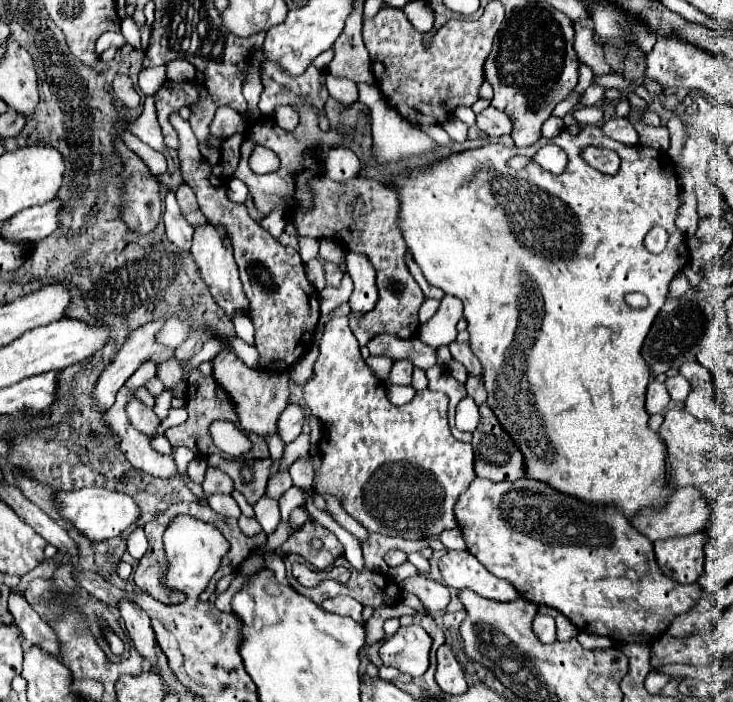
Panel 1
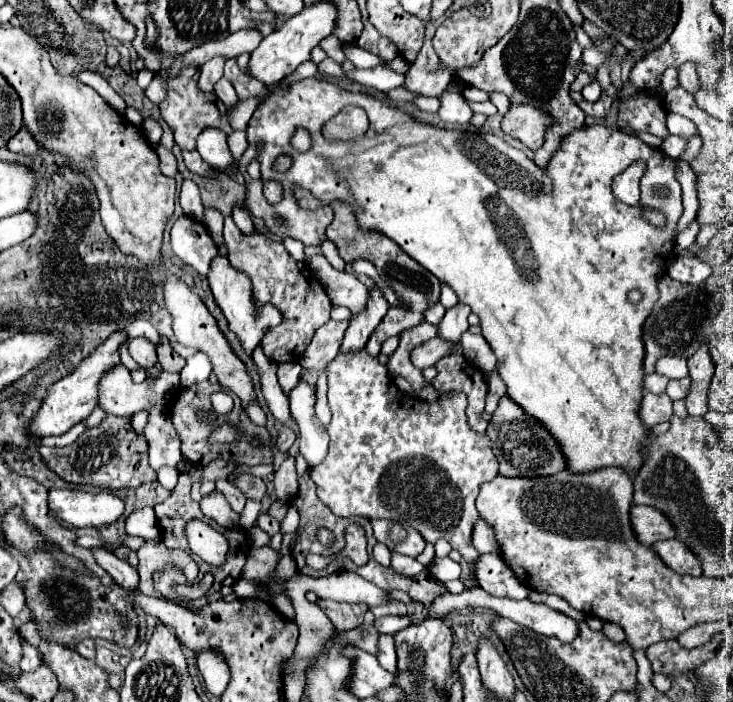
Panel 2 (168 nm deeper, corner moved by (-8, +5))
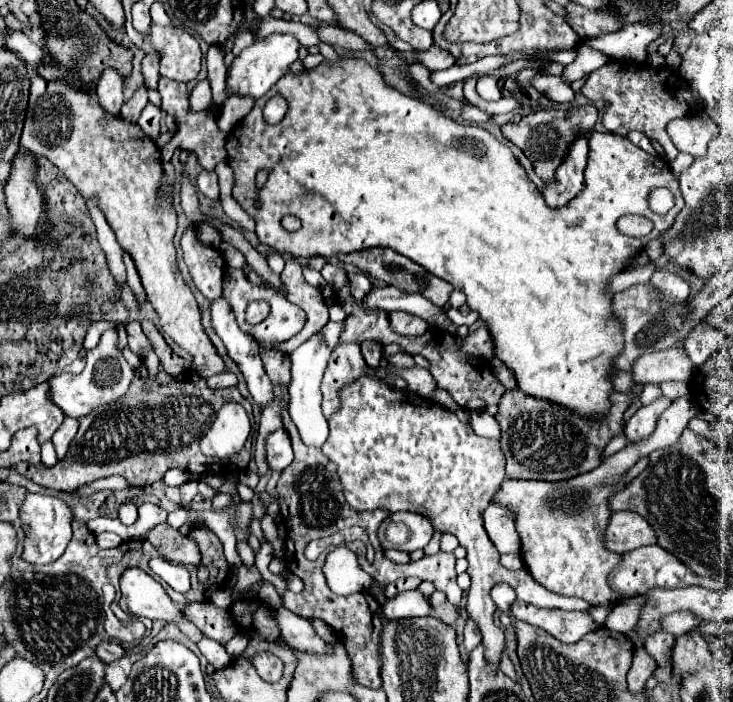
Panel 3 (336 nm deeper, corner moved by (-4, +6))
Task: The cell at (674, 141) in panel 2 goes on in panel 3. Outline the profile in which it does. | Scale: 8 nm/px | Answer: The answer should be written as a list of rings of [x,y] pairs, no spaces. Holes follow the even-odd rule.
[[[678,153],[678,157],[670,163],[670,169],[672,169],[674,175],[680,175],[692,161],[694,161],[694,157],[690,157],[690,155],[686,155],[686,153]]]

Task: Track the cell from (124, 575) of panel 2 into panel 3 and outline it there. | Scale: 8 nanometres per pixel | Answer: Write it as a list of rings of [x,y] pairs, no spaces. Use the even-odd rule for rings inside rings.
[[[126,567],[120,577],[120,591],[120,607],[130,615],[148,617],[152,621],[158,619],[164,623],[182,617],[180,607],[172,603],[162,585],[142,569]]]

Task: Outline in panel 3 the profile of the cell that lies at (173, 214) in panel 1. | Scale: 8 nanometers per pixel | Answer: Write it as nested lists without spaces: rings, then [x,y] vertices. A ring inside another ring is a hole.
[[[188,227],[182,233],[180,247],[184,253],[184,263],[192,275],[194,285],[202,291],[206,299],[216,299],[222,295],[222,277],[226,265],[222,253],[210,245],[204,245],[196,239],[194,227]]]

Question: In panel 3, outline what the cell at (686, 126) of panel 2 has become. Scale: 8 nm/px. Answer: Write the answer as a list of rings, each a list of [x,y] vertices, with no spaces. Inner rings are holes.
[[[692,111],[684,119],[674,119],[672,123],[668,123],[668,135],[678,151],[698,157],[706,153],[706,145],[712,137],[710,123],[712,121],[706,113]]]

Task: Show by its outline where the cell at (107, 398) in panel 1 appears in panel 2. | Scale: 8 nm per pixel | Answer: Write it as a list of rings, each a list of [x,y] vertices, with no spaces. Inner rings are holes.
[[[114,332],[112,336],[108,336],[94,352],[90,352],[74,372],[66,374],[64,378],[60,378],[58,382],[54,382],[46,396],[42,398],[42,406],[38,410],[38,414],[32,418],[30,428],[28,428],[28,436],[32,438],[44,438],[44,436],[60,436],[64,432],[68,432],[74,424],[82,422],[94,408],[96,408],[96,380],[100,380],[100,376],[104,374],[104,368],[110,368],[112,364],[120,362],[118,356],[118,346],[126,340],[124,332]]]

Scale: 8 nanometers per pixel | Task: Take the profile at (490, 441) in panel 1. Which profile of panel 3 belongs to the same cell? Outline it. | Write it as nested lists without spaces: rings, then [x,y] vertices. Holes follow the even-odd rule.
[[[506,391],[496,413],[500,425],[500,447],[506,457],[506,477],[560,481],[598,467],[604,447],[622,431],[622,413],[630,405],[630,395],[614,391],[610,401],[612,407],[608,419],[590,423],[560,405],[522,395],[520,391]]]

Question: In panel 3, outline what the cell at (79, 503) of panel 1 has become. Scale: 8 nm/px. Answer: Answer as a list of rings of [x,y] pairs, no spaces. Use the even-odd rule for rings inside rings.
[[[30,493],[22,505],[20,517],[22,517],[22,529],[26,533],[22,557],[30,563],[36,563],[36,565],[56,561],[64,553],[64,549],[70,541],[70,523],[74,519],[74,513],[70,511],[70,507],[58,497]]]

